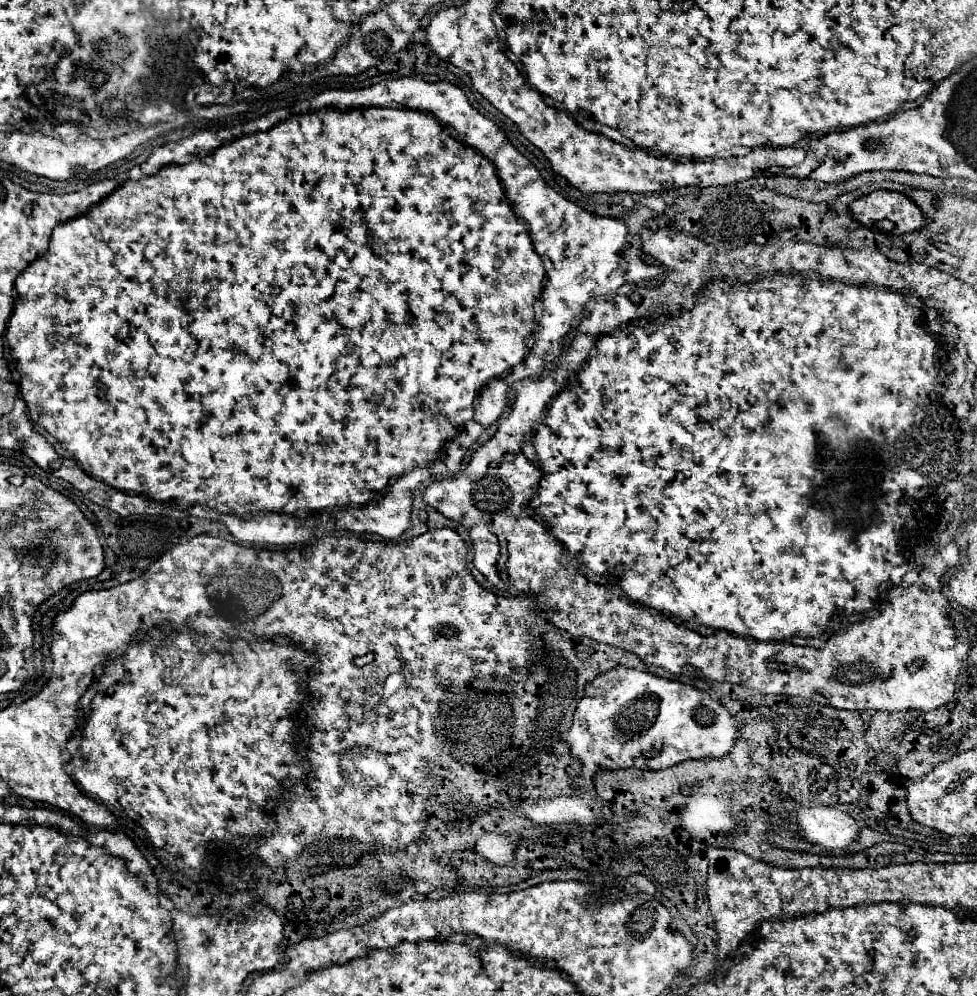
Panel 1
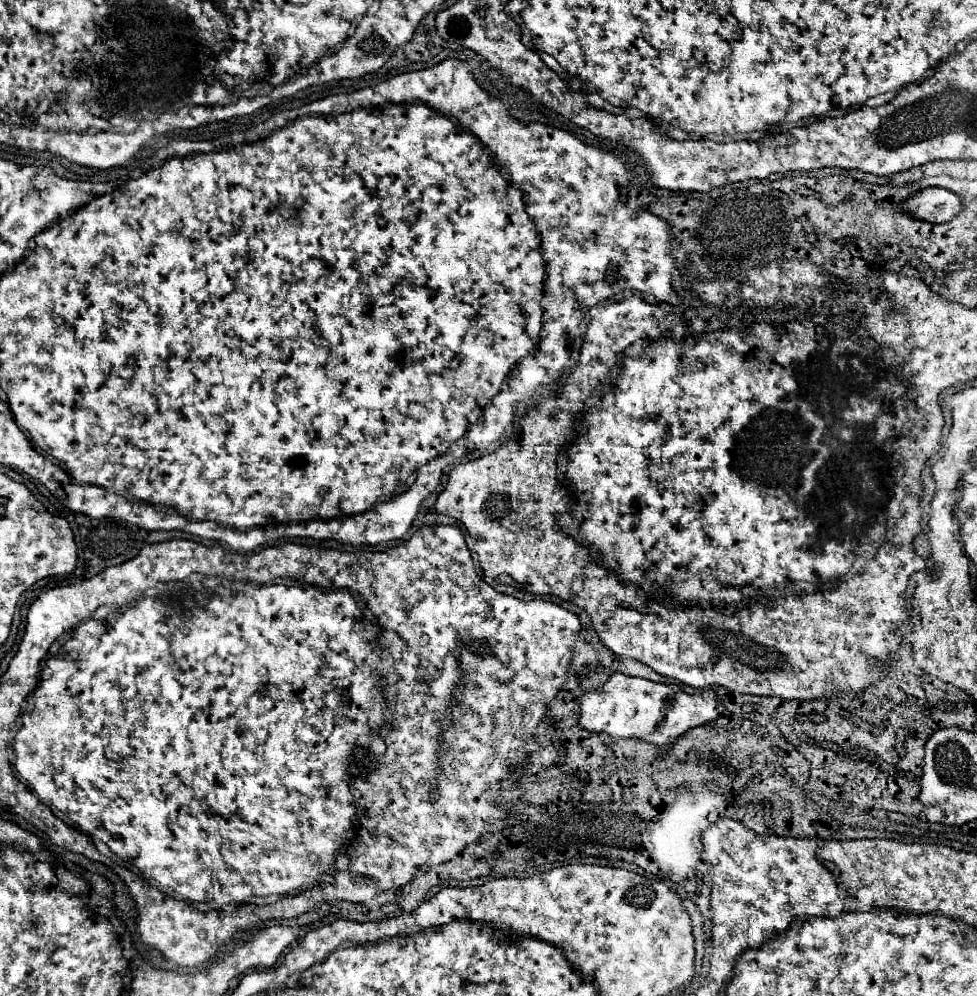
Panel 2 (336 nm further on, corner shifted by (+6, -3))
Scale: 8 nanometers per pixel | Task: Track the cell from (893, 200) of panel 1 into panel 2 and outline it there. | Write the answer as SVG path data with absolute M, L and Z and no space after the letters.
M927 187L913 193L903 203L903 211L911 217L927 223L945 223L961 213L961 199L941 187Z

